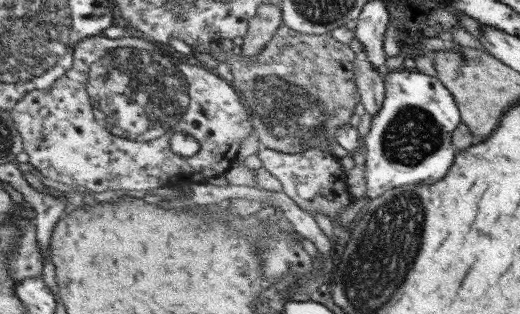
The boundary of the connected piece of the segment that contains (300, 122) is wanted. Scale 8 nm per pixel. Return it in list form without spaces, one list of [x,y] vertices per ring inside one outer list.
[[[282,24],[275,37],[269,41],[265,49],[256,57],[234,55],[228,51],[210,51],[204,45],[192,48],[193,51],[208,53],[218,62],[227,64],[234,75],[234,87],[241,94],[245,106],[250,109],[250,121],[254,124],[259,137],[260,146],[299,154],[307,149],[319,147],[330,152],[330,137],[335,139],[337,131],[351,123],[351,117],[356,105],[361,103],[361,95],[356,82],[356,53],[334,39],[332,35],[302,34]]]

